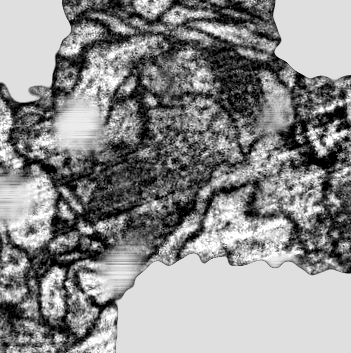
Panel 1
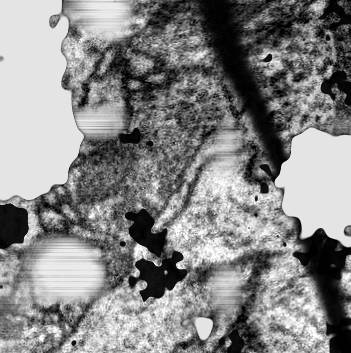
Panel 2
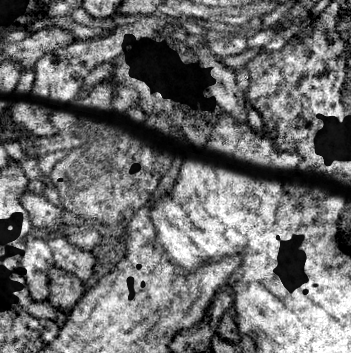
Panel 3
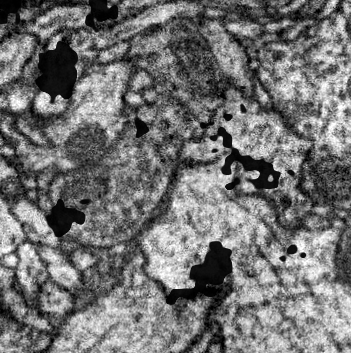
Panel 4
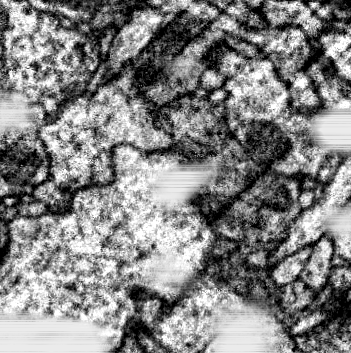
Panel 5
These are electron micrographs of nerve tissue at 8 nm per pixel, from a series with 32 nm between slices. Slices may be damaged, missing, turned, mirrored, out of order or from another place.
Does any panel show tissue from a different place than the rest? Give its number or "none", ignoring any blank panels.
none

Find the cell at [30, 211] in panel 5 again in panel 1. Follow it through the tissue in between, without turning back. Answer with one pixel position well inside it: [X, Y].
[348, 251]

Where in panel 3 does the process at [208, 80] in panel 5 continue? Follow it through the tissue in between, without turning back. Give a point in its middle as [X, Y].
[124, 99]

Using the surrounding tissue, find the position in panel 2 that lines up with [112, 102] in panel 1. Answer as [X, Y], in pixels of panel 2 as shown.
[89, 89]

